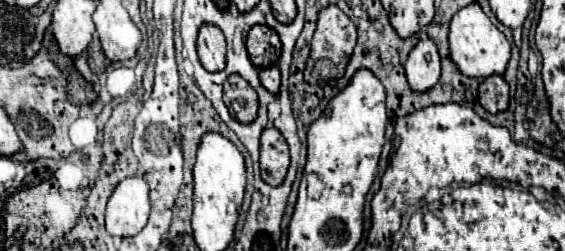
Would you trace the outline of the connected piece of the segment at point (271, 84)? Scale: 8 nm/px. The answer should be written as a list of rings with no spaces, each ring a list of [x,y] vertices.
[[[275,64],[259,70],[259,80],[271,94],[279,94],[279,78],[281,78],[281,74],[279,74],[279,68]]]

